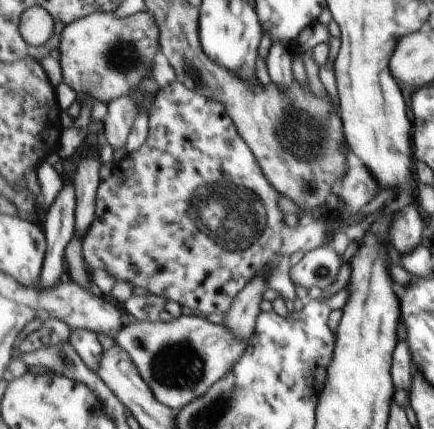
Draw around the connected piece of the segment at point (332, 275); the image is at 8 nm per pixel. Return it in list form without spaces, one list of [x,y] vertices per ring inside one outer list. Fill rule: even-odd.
[[[331,245],[309,251],[291,267],[291,276],[296,285],[307,290],[319,287],[321,290],[330,287],[338,279],[342,269],[342,257]]]

